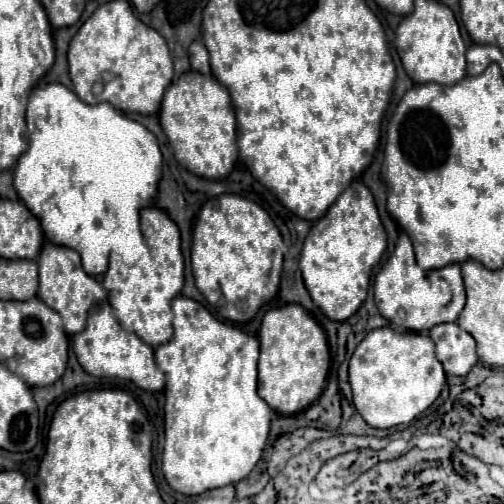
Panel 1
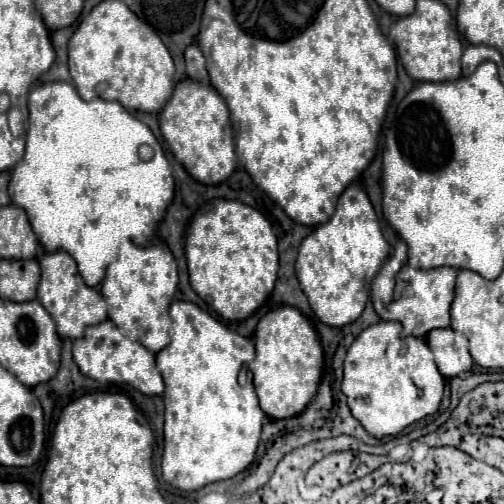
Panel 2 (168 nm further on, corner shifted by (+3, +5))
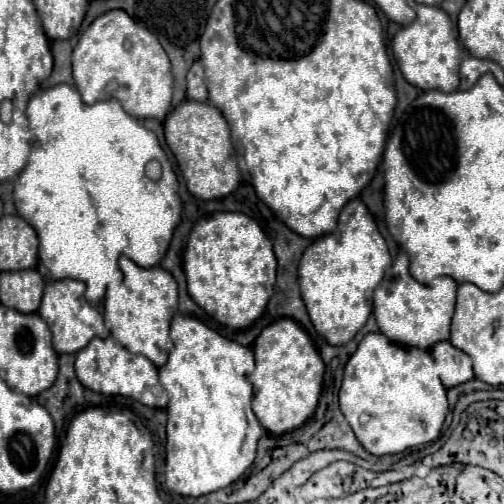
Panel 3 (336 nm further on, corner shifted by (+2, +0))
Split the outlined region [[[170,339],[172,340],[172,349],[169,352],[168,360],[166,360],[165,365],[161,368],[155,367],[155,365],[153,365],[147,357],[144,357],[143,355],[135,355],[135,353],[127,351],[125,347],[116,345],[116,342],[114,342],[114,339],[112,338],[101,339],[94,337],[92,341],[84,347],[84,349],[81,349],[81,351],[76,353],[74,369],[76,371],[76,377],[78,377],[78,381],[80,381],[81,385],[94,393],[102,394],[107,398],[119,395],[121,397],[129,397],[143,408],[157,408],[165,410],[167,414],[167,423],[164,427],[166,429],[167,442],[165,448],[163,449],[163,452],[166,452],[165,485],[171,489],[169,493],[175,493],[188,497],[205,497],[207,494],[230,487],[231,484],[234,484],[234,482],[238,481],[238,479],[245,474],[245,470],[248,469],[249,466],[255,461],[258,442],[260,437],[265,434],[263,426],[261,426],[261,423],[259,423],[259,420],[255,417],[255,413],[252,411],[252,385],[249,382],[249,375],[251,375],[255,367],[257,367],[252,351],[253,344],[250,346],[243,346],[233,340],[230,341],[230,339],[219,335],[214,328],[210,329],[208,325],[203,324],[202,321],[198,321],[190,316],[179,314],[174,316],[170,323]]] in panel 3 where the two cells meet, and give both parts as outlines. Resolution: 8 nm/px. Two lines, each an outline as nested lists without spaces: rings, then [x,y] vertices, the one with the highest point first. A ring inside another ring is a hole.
[[[179,314],[174,316],[170,323],[170,339],[172,340],[172,349],[169,352],[168,360],[166,360],[163,367],[158,368],[159,383],[161,383],[163,389],[165,389],[166,395],[168,395],[168,404],[167,407],[165,407],[167,423],[164,427],[166,429],[167,442],[163,449],[163,452],[166,452],[165,485],[171,489],[169,493],[188,497],[205,497],[207,494],[230,487],[231,484],[234,484],[234,482],[238,481],[238,479],[245,474],[245,470],[255,461],[258,442],[260,437],[265,434],[263,426],[261,426],[261,423],[259,423],[259,420],[255,417],[255,413],[252,411],[252,385],[249,382],[249,375],[251,375],[255,367],[257,367],[252,351],[253,344],[250,346],[243,346],[233,340],[230,341],[230,339],[219,335],[214,328],[210,329],[208,325],[203,324],[202,321]]]
[[[94,337],[84,349],[76,353],[74,364],[76,377],[83,387],[107,398],[113,396],[129,397],[143,408],[165,410],[168,395],[158,379],[158,368],[143,355],[127,351],[116,345],[114,339]]]

